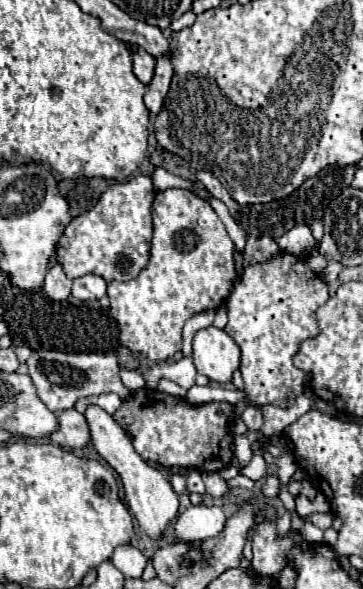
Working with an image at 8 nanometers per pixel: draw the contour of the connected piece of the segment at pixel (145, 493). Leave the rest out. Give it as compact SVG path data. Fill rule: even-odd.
M89 406L85 412L85 418L91 428L91 442L99 456L107 460L107 464L119 474L123 488L125 488L125 500L131 510L131 514L137 518L139 528L153 540L159 540L167 526L177 518L179 514L179 496L173 492L171 482L153 466L149 466L131 446L131 440L123 432L123 428L99 406Z

